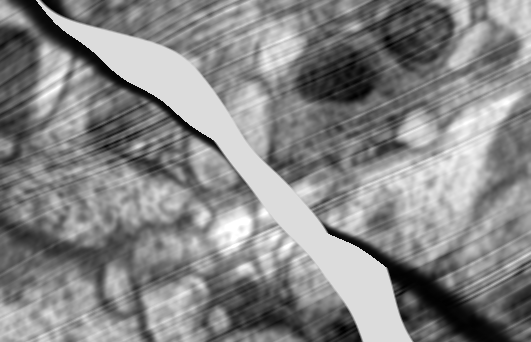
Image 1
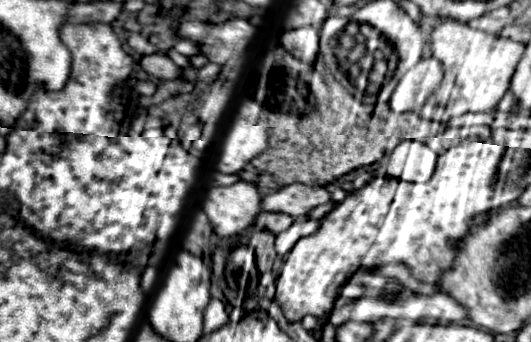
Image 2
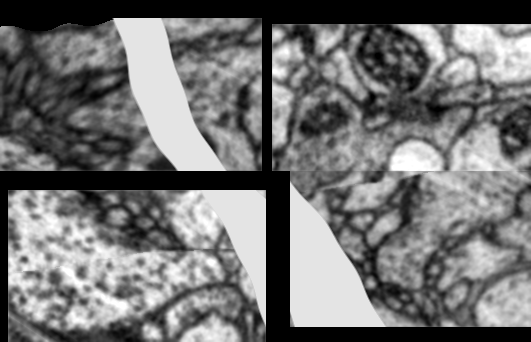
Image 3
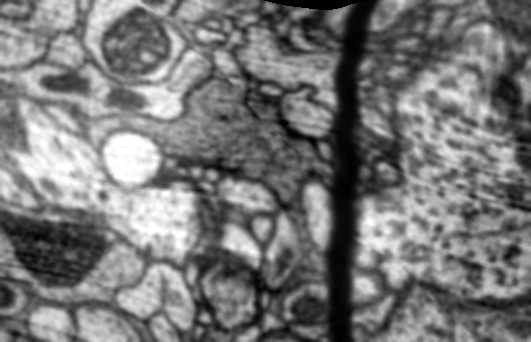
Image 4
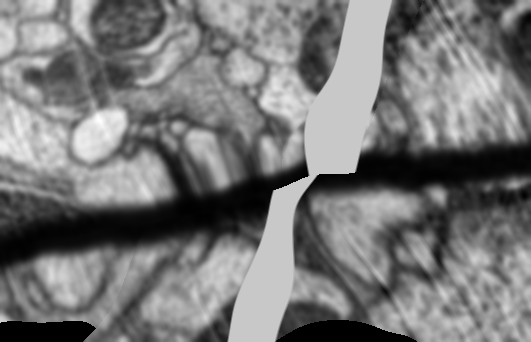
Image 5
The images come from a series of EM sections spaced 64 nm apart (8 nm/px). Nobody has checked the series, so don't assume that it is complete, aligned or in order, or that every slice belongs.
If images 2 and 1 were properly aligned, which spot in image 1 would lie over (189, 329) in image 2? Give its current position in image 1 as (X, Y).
(189, 341)

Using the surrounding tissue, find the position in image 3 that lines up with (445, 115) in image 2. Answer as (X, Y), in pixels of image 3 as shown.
(486, 101)

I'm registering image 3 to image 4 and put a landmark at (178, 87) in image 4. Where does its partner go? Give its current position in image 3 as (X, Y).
(357, 99)

